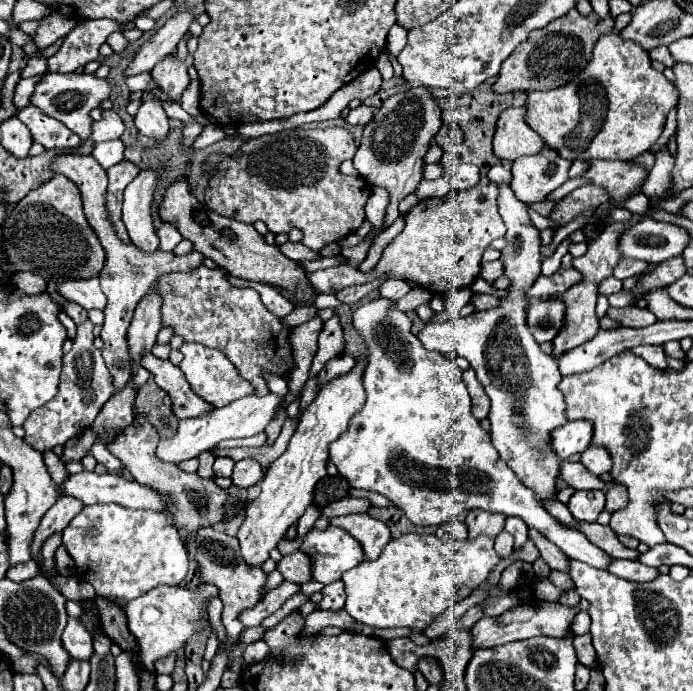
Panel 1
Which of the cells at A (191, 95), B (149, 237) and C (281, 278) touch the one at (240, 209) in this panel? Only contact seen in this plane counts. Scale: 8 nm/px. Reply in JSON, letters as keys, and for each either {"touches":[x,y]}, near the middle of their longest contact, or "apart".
{"A":"apart","B":"apart","C":{"touches":[227,216]}}

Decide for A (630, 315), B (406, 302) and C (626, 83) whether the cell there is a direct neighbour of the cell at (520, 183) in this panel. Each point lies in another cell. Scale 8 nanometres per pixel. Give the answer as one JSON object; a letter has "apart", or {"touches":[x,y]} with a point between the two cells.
{"A":"apart","B":"apart","C":{"touches":[558,153]}}

